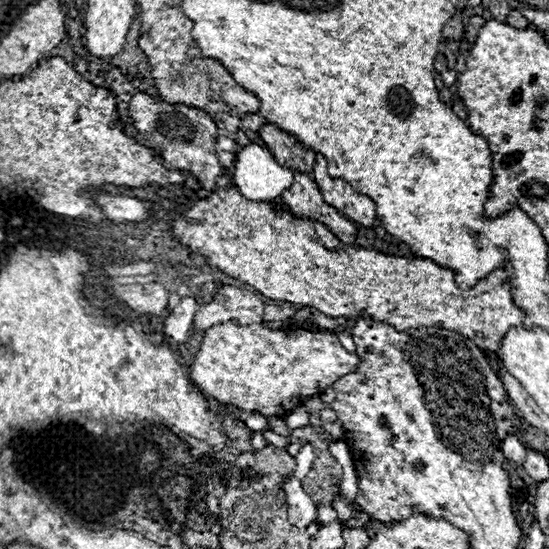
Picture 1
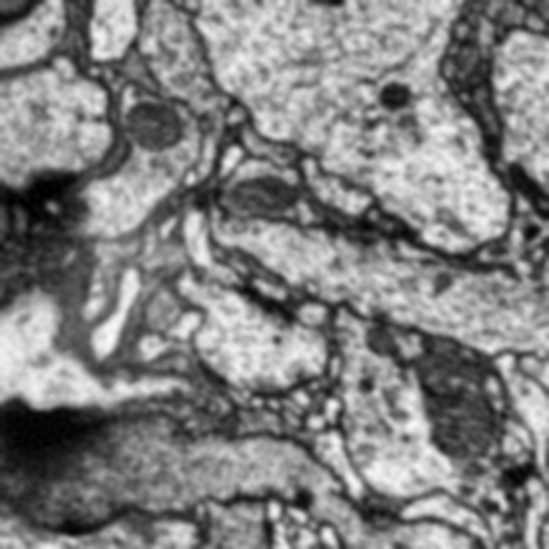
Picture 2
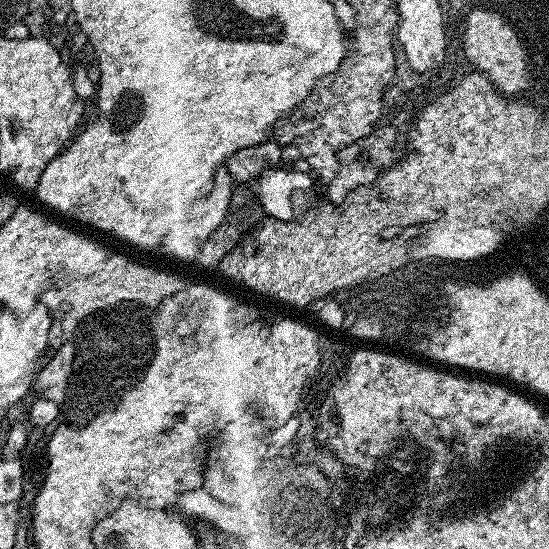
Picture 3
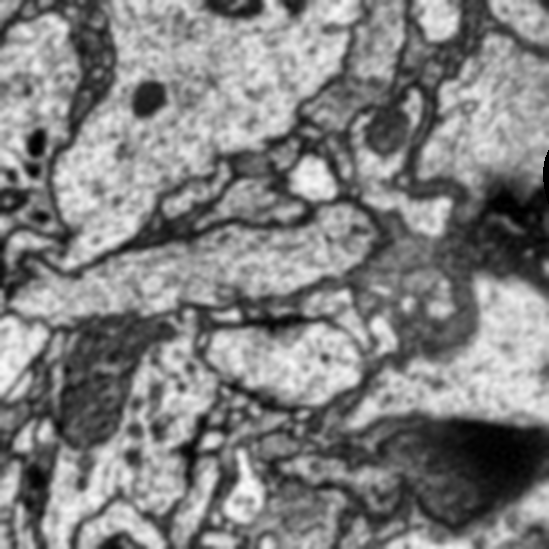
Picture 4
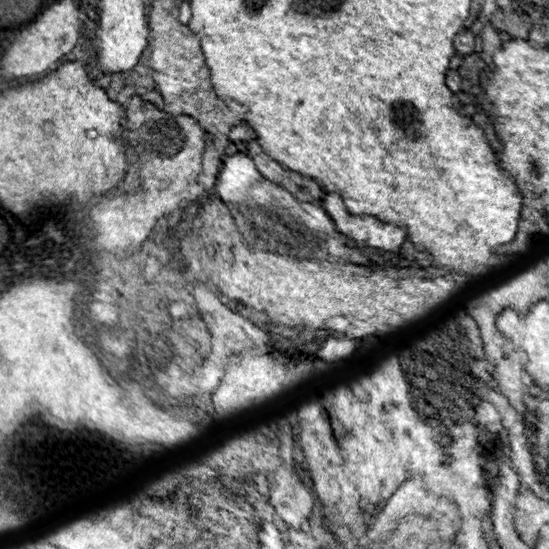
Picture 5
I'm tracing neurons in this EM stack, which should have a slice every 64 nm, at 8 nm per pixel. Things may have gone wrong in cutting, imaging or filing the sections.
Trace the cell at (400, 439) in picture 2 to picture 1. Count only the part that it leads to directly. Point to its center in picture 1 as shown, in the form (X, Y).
(421, 417)

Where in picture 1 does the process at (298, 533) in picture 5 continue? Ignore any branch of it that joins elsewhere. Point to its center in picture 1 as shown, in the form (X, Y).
(330, 538)

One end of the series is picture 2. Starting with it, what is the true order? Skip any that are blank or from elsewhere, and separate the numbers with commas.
2, 5, 4, 1, 3

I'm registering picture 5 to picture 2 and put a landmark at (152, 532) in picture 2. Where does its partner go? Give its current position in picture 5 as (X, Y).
(140, 519)

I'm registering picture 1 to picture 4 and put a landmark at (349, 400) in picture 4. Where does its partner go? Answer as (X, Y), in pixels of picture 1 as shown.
(204, 400)

